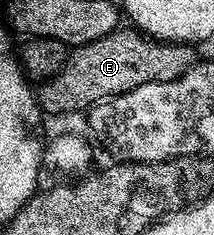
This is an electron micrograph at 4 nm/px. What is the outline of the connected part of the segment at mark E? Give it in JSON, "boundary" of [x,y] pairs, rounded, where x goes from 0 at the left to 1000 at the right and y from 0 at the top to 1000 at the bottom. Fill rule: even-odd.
{"boundary":[[[551,119],[425,187],[355,200],[285,302],[168,370],[173,447],[196,472],[215,489],[341,485],[355,468],[397,477],[453,434],[495,434],[575,391],[612,391],[612,374],[818,340],[907,277],[897,191],[762,179],[636,123],[598,123]]]}

